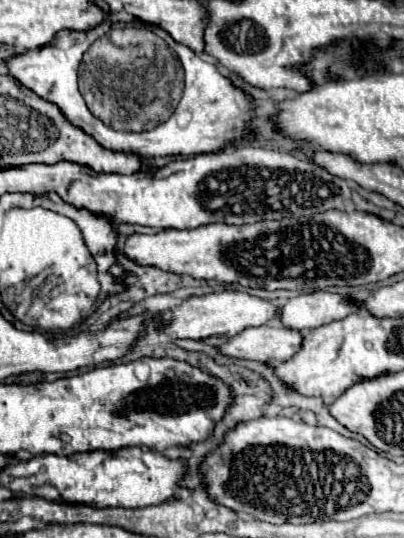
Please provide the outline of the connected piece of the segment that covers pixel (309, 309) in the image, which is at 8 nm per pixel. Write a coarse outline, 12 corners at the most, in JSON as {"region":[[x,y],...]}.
{"region":[[313,291],[287,299],[277,317],[305,333],[353,313],[345,295]]}

